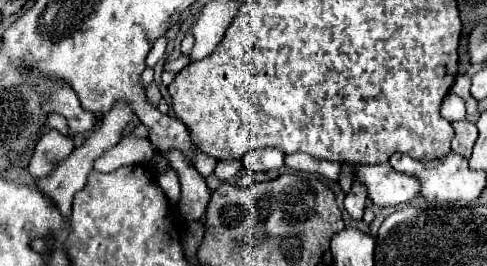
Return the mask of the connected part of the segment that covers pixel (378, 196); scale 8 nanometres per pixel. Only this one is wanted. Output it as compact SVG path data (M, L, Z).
M352 164L352 182L360 182L366 188L368 200L378 208L394 208L416 198L416 180L412 176L400 176L400 172L392 172L392 166L376 164L362 166Z

